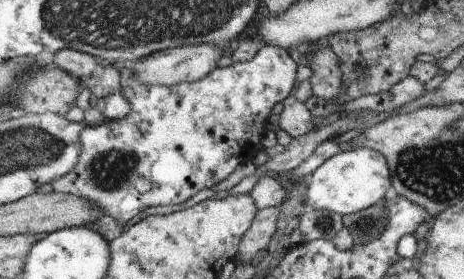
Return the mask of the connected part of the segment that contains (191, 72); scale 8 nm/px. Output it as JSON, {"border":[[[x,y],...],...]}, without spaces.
{"border":[[[216,45],[180,46],[136,60],[130,65],[137,78],[146,86],[178,86],[184,82],[194,83],[211,74],[216,69],[216,61],[230,53],[232,48],[218,48]]]}

